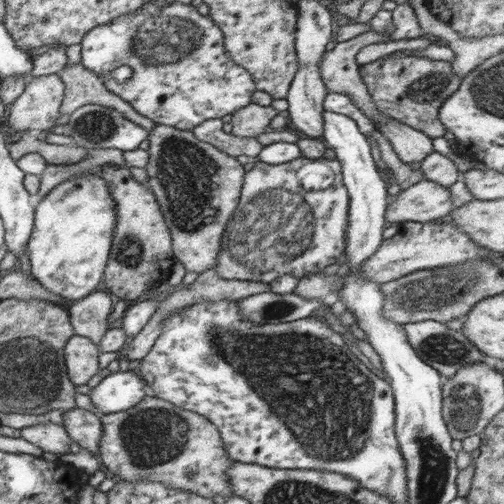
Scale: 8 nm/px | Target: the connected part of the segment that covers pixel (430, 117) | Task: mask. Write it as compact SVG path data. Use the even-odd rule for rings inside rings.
M397 51L362 65L360 77L383 115L424 132L432 140L444 137L447 133L439 120L439 111L442 104L459 87L450 62L413 56L408 51Z

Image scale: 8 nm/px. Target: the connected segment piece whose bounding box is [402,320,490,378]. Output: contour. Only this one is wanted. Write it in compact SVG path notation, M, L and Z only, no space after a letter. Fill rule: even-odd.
M422 320L422 322L414 322L402 325L408 337L408 343L414 347L414 351L418 356L422 357L426 364L436 369L442 378L454 376L458 372L458 368L462 368L464 364L476 364L476 362L489 362L488 356L482 354L470 339L462 335L459 330L450 329L446 323L435 320Z

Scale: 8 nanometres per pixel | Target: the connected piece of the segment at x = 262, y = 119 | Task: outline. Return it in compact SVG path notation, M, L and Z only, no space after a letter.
M251 103L231 116L231 134L239 138L257 138L268 132L268 125L277 114L272 106Z

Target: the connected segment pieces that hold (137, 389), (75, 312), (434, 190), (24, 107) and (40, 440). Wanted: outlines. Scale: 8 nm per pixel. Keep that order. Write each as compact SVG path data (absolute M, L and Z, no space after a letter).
M124 367L104 378L92 388L89 396L97 410L105 415L136 407L148 393L146 384L133 371Z
M106 289L78 300L69 309L74 332L80 336L89 337L100 346L100 341L108 330L107 323L115 301L116 298Z
M423 179L418 184L410 186L397 194L396 200L387 205L385 219L388 222L397 222L398 224L408 222L430 223L431 220L442 218L446 214L451 214L454 209L452 198L450 198L450 187L440 186L438 183Z
M59 73L31 77L25 86L24 93L17 98L10 108L10 119L7 127L10 133L30 131L36 138L41 138L60 116L60 109L64 104L65 81Z
M48 420L24 427L21 429L21 437L39 446L43 451L63 455L70 452L70 445L73 443L63 425L57 425Z

